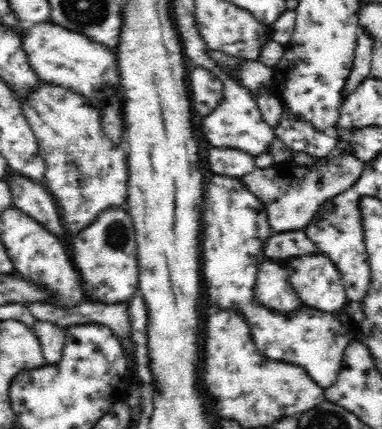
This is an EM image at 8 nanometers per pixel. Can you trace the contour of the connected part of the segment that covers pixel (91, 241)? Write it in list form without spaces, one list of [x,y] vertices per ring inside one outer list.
[[[113,205],[99,213],[91,225],[73,233],[71,258],[82,280],[88,301],[121,303],[138,294],[140,274],[136,252],[136,233],[133,220],[125,207]]]

